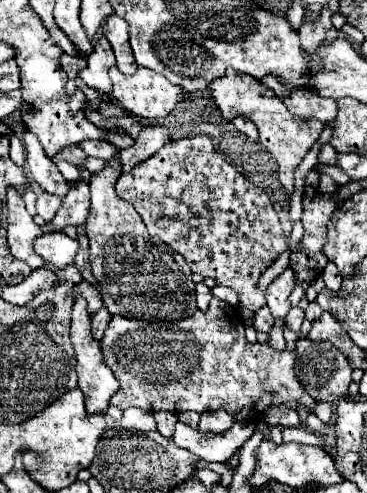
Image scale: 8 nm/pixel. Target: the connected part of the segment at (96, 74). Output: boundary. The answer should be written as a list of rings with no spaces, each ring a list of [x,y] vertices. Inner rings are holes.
[[[106,37],[98,39],[94,45],[92,55],[88,55],[88,65],[80,71],[82,81],[88,87],[96,87],[100,93],[110,93],[112,91],[112,81],[108,77],[108,69],[116,63],[112,55],[112,47]]]

